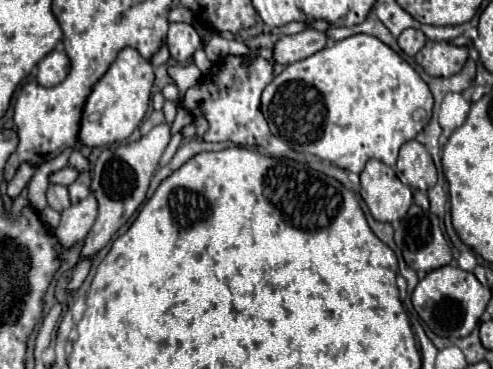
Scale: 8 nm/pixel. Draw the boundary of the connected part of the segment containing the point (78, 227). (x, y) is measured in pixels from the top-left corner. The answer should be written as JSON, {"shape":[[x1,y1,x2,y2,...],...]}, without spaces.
{"shape":[[90,194,86,200,72,204,68,210,62,212,62,226,56,228,56,238,62,248,72,248,74,244,82,242,92,228,98,214,98,204,94,200,94,194]]}

